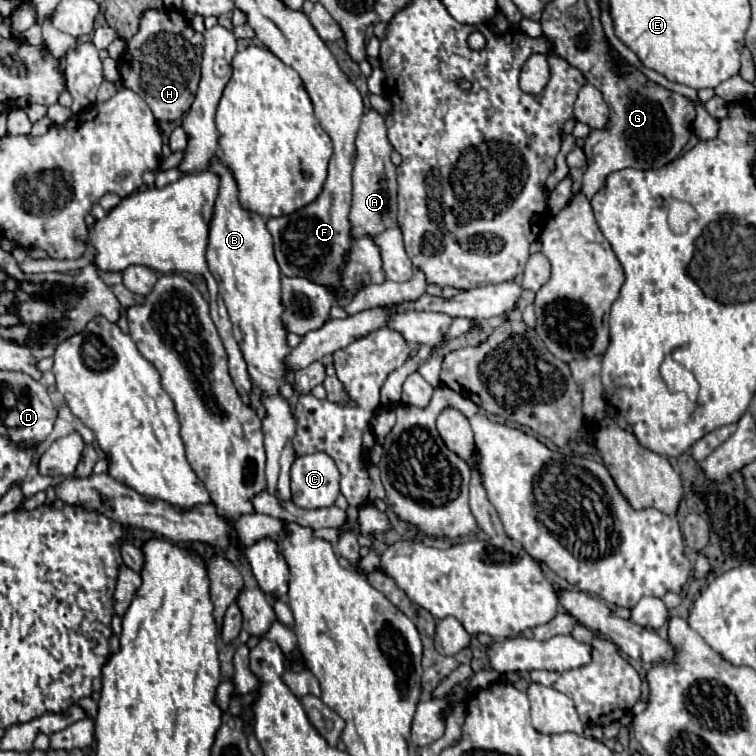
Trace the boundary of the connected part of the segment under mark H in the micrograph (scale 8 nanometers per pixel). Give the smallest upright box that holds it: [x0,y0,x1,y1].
[118,10,204,122]

